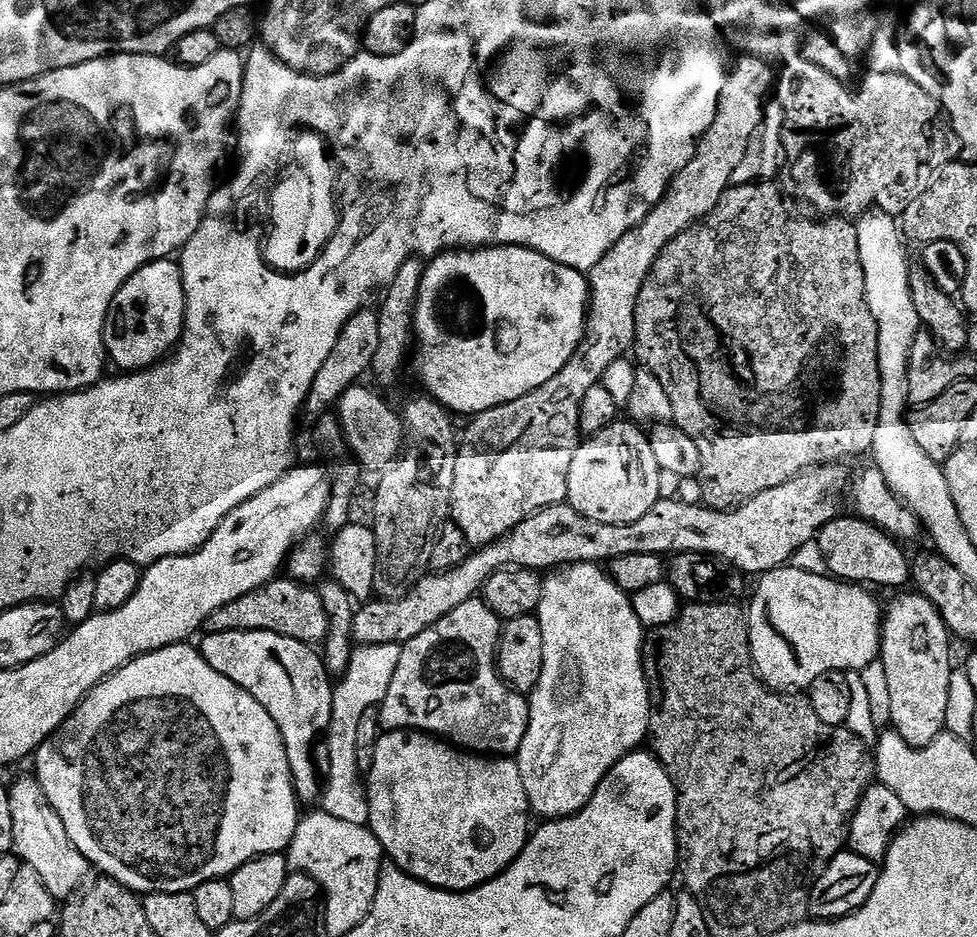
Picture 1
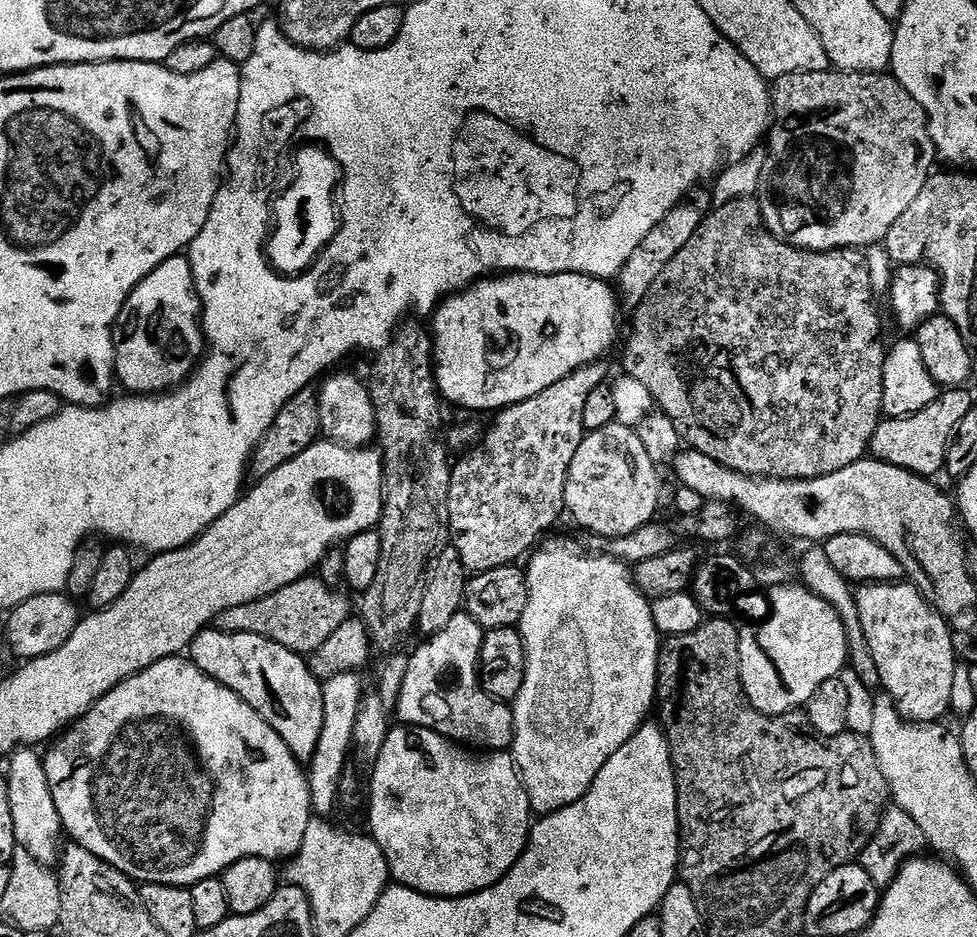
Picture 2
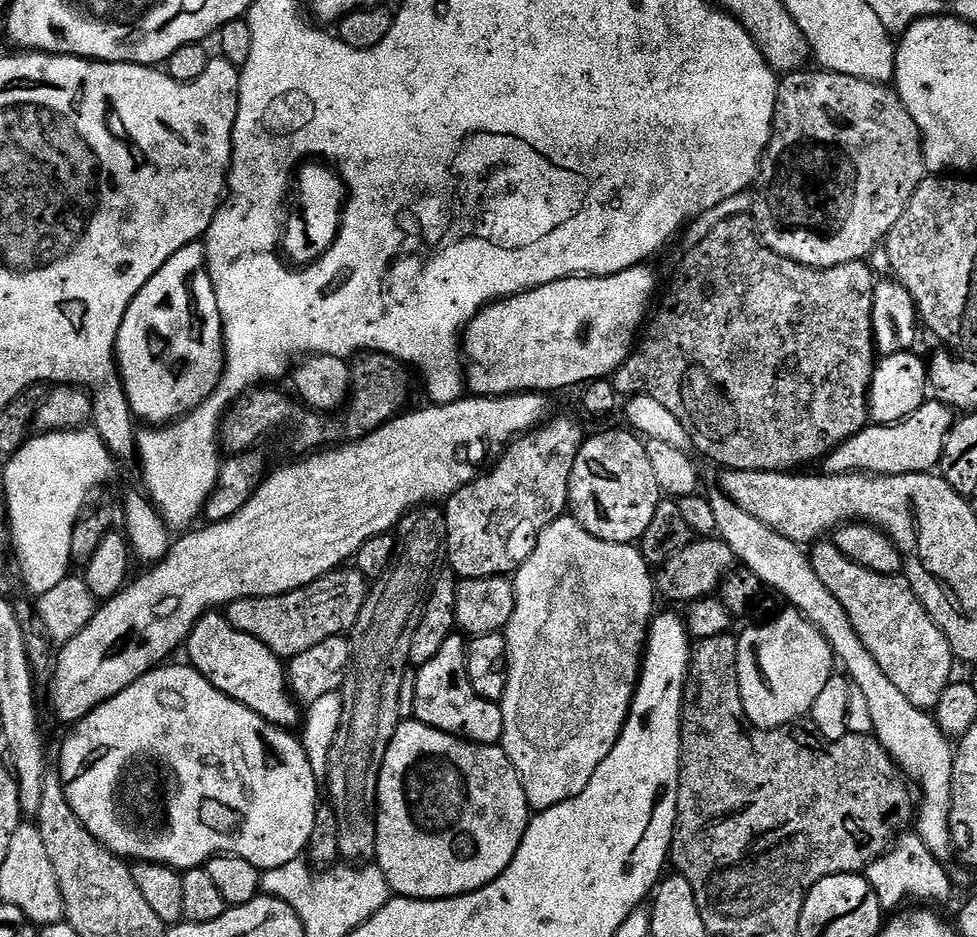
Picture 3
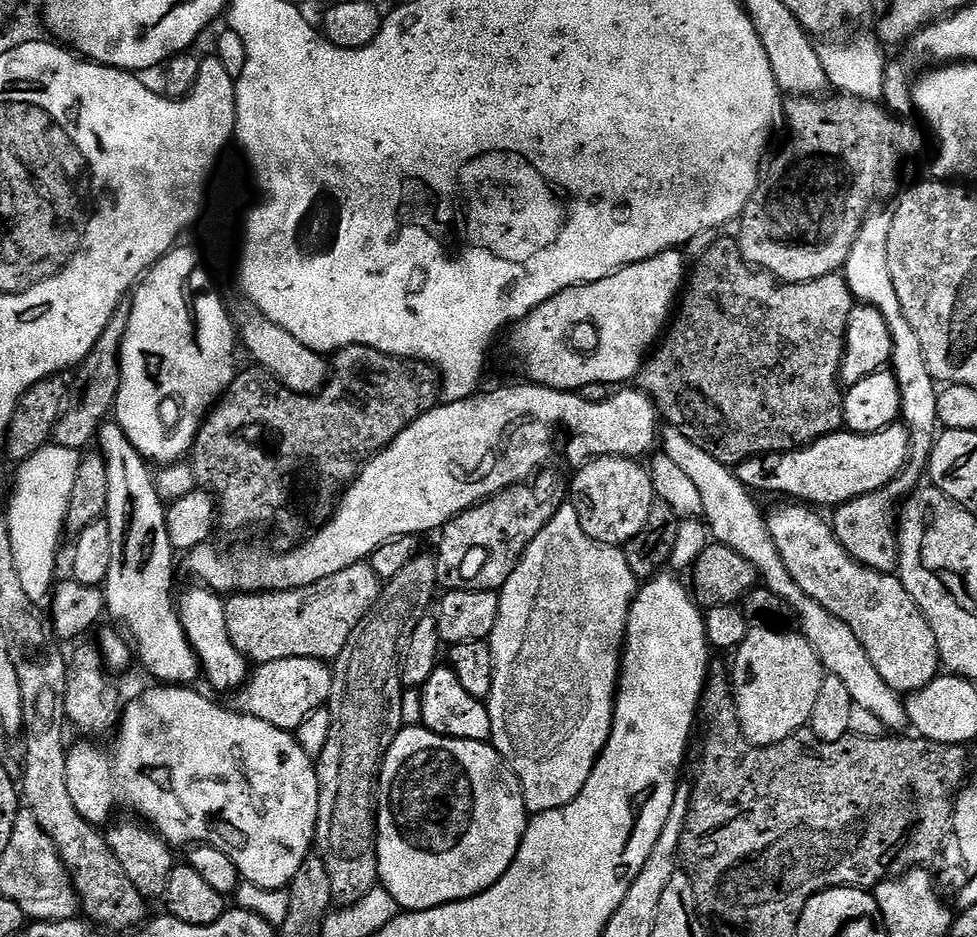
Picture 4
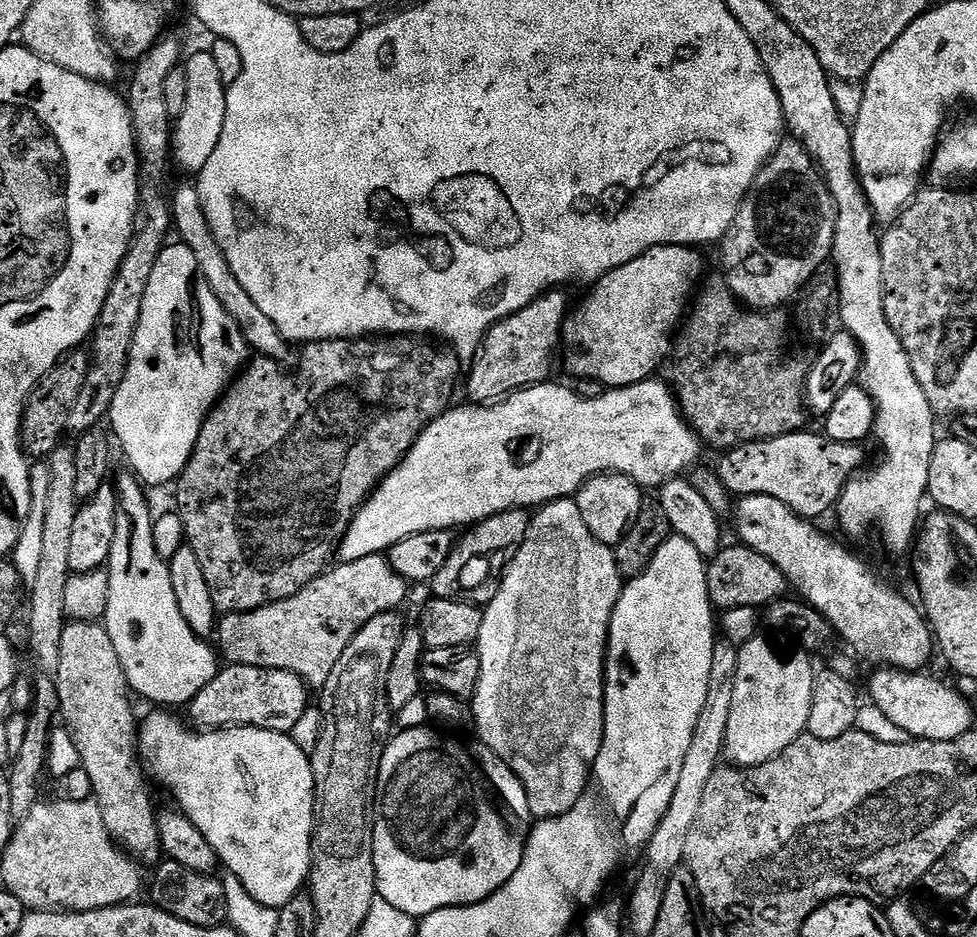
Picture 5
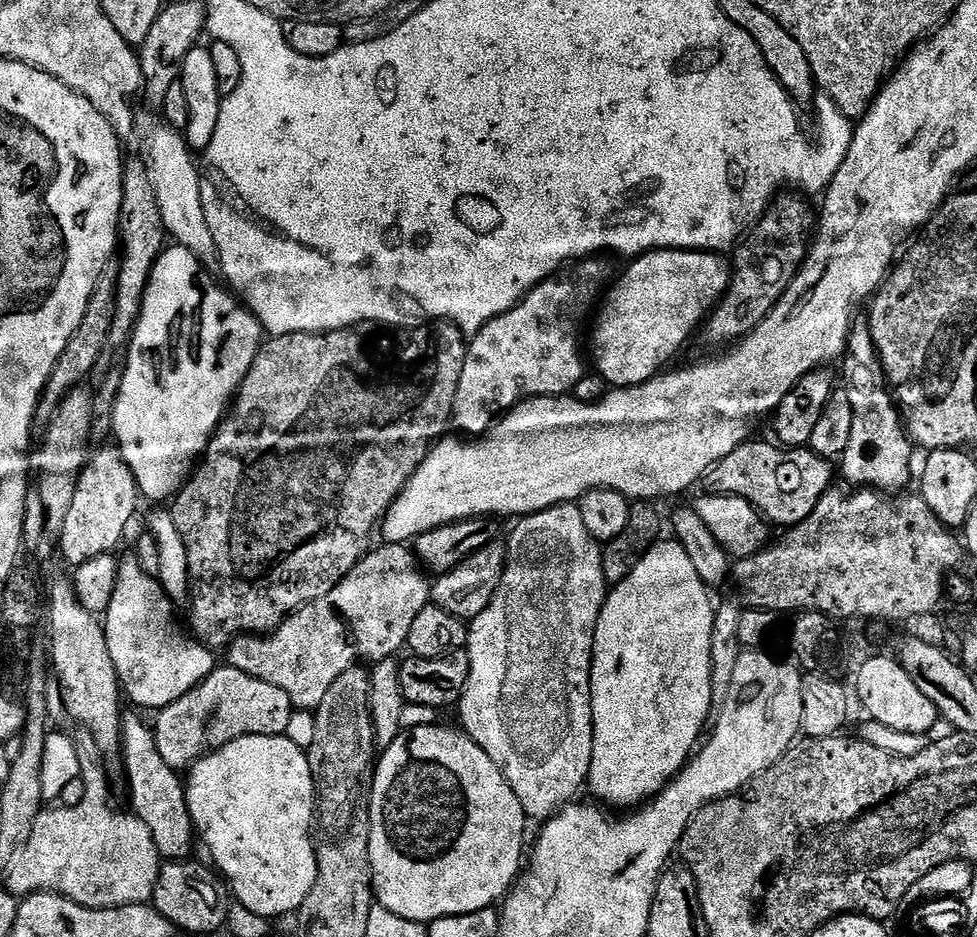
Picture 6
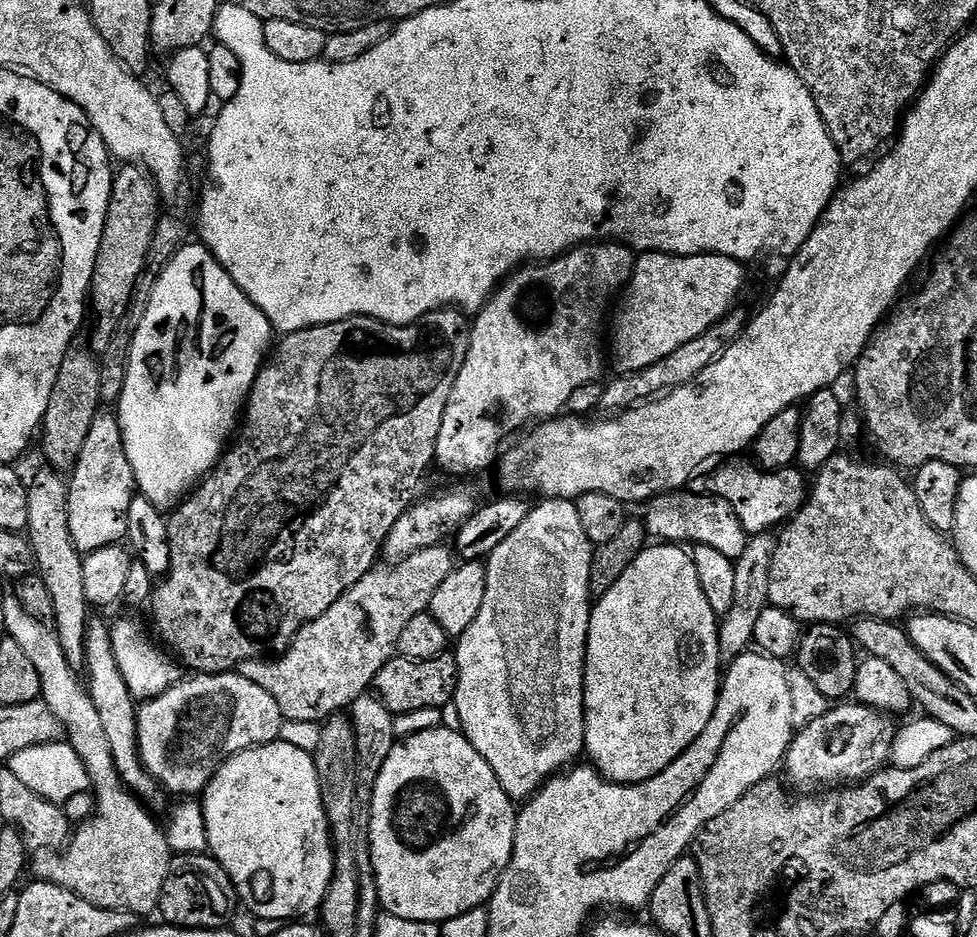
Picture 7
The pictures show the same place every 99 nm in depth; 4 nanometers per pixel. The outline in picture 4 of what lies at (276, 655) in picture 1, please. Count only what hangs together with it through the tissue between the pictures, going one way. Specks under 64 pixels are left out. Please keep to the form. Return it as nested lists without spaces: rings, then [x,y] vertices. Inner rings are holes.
[[[192,586],[184,597],[178,600],[178,615],[190,646],[200,659],[203,679],[208,679],[220,692],[235,693],[244,685],[250,675],[250,661],[230,642],[226,630],[226,610],[221,593],[203,586]]]

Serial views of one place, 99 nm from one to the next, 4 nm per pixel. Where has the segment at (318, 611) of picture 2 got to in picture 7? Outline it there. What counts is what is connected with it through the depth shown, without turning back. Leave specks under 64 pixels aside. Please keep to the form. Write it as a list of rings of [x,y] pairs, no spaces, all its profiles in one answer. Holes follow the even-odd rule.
[[[436,544],[433,548],[423,548],[414,554],[410,554],[405,560],[388,562],[383,566],[373,568],[372,571],[366,573],[357,584],[350,586],[350,590],[346,590],[346,594],[342,594],[342,598],[338,598],[338,602],[334,602],[334,606],[330,606],[330,610],[326,610],[326,614],[322,614],[322,618],[314,618],[314,622],[302,626],[302,630],[298,630],[298,634],[292,639],[292,645],[290,645],[285,652],[277,655],[275,658],[247,660],[240,664],[238,669],[240,675],[250,678],[250,682],[254,682],[254,686],[262,686],[262,690],[266,690],[266,694],[270,694],[274,698],[274,702],[278,702],[278,706],[282,710],[285,720],[320,724],[330,716],[343,713],[363,692],[369,691],[369,689],[375,685],[376,675],[382,670],[382,666],[386,666],[386,662],[390,662],[393,656],[397,655],[396,647],[398,646],[398,638],[402,638],[402,630],[404,627],[407,626],[413,618],[418,618],[418,614],[422,614],[431,609],[434,594],[438,594],[438,586],[442,586],[442,582],[446,582],[446,578],[450,578],[450,574],[457,571],[458,560],[451,547],[445,546],[444,544]]]

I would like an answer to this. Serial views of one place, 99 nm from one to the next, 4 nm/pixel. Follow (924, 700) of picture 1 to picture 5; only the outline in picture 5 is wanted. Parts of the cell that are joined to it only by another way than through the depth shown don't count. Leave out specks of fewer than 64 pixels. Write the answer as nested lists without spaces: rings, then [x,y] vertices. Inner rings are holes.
[[[742,496],[735,501],[736,532],[739,543],[745,548],[770,558],[778,570],[788,580],[793,589],[797,588],[799,599],[806,602],[814,611],[824,616],[837,637],[844,639],[857,657],[869,660],[872,666],[883,666],[898,671],[919,673],[927,669],[928,659],[934,656],[934,637],[931,627],[921,609],[916,608],[904,596],[899,596],[888,584],[883,584],[858,557],[824,532],[815,528],[811,519],[790,510],[778,498],[769,496]]]

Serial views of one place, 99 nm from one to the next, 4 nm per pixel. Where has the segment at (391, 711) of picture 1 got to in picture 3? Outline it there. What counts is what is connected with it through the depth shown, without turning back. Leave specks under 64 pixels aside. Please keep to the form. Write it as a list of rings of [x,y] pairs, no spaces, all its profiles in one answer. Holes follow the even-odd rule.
[[[453,634],[442,642],[442,650],[417,667],[411,711],[421,724],[448,732],[474,744],[500,744],[502,714],[499,703],[484,700],[468,681],[468,649],[463,635]]]

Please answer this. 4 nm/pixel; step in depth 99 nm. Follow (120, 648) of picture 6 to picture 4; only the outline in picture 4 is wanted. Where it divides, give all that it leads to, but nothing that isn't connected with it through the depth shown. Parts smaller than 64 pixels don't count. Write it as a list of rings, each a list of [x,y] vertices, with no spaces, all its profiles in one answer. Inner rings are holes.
[[[112,422],[107,425],[106,436],[108,432],[108,452],[104,456],[106,462],[106,478],[110,485],[110,498],[108,499],[108,511],[106,519],[110,526],[110,574],[106,576],[102,585],[104,594],[104,602],[106,605],[107,615],[113,616],[120,624],[125,624],[128,627],[127,635],[134,641],[134,652],[138,657],[138,664],[141,664],[150,675],[153,676],[153,681],[159,682],[164,686],[192,686],[197,682],[198,677],[201,675],[202,669],[200,667],[200,659],[196,656],[196,652],[190,646],[190,642],[184,633],[184,627],[178,615],[177,605],[174,603],[174,596],[172,600],[172,556],[174,557],[174,549],[170,542],[170,534],[168,533],[168,517],[166,515],[166,504],[162,499],[157,481],[154,479],[153,469],[150,467],[149,461],[145,460],[144,455],[138,451],[135,446],[130,442],[130,438],[126,438],[126,434],[120,429],[120,425]]]

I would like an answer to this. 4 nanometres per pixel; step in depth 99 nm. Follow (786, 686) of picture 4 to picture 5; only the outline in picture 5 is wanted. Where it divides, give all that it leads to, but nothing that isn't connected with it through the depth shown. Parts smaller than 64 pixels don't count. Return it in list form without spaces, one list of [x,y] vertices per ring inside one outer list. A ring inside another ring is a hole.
[[[763,638],[739,645],[734,703],[730,706],[724,743],[724,756],[729,765],[753,768],[770,762],[790,742],[807,733],[817,669],[812,668],[813,657],[807,651],[798,652],[797,656],[783,660]]]

